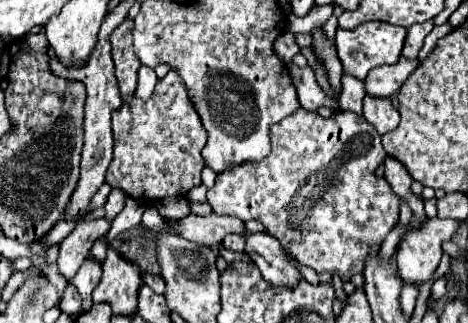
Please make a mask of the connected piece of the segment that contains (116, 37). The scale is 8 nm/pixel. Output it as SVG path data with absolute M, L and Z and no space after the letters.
M125 19L113 33L111 33L111 55L115 63L115 77L119 81L121 97L127 99L133 95L137 85L137 71L139 71L139 57L133 51L133 19Z

